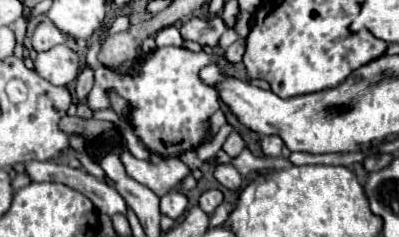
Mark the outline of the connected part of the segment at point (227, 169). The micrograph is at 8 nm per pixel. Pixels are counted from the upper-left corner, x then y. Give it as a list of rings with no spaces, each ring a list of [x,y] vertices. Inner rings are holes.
[[[217,164],[213,176],[229,190],[237,190],[241,186],[241,174],[233,164]]]

